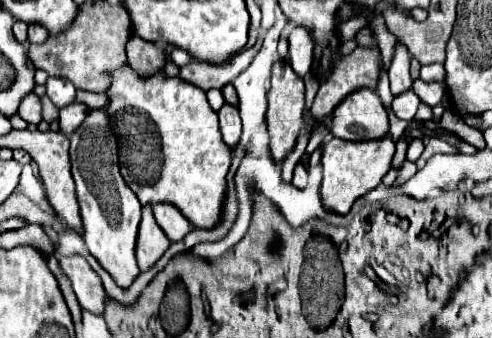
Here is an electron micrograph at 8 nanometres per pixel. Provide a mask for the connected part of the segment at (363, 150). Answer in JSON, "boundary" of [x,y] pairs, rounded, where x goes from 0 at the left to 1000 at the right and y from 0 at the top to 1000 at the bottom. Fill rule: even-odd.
{"boundary":[[[787,393],[787,411],[754,411],[738,423],[713,423],[701,411],[677,405],[657,429],[657,541],[652,541],[652,583],[661,618],[681,630],[705,630],[717,595],[742,577],[750,559],[766,553],[783,512],[795,500],[795,476],[803,459],[803,417]]]}

